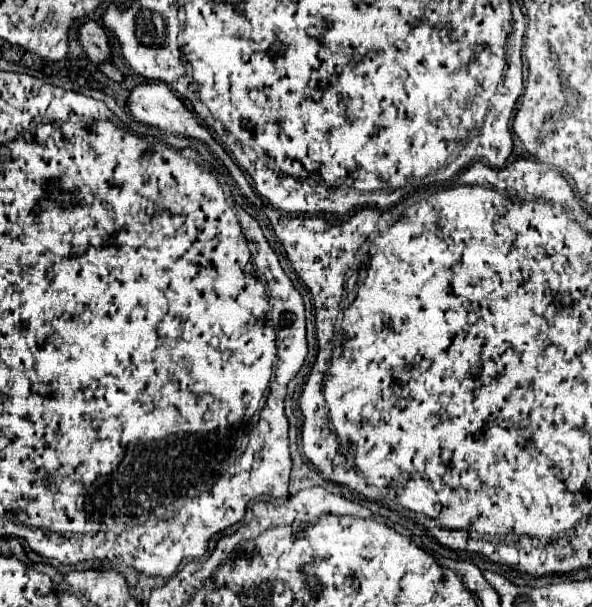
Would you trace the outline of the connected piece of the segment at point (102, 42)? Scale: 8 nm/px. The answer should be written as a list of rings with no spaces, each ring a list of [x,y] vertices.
[[[84,22],[78,28],[78,40],[94,64],[110,62],[112,54],[110,54],[110,46],[108,46],[108,36],[102,26],[98,26],[96,22]]]

